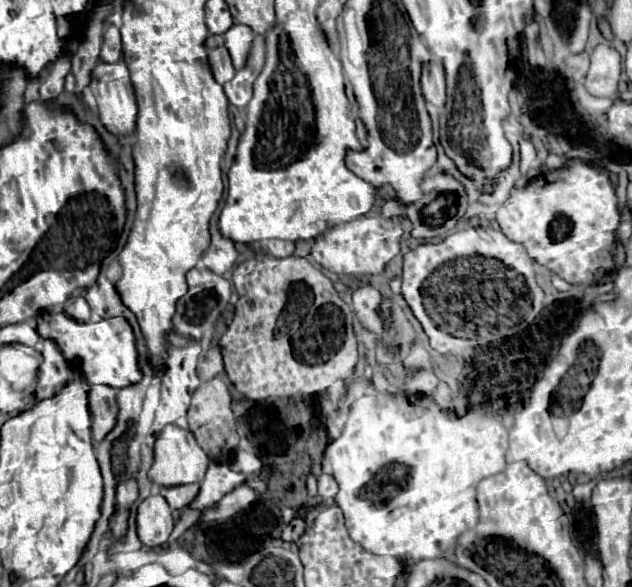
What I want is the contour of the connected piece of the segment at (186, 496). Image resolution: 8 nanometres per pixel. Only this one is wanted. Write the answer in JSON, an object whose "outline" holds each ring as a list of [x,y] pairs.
{"outline":[[[197,484],[173,486],[173,488],[161,488],[161,496],[167,500],[171,510],[183,510],[193,502],[193,498],[197,496],[197,490],[199,490]]]}

